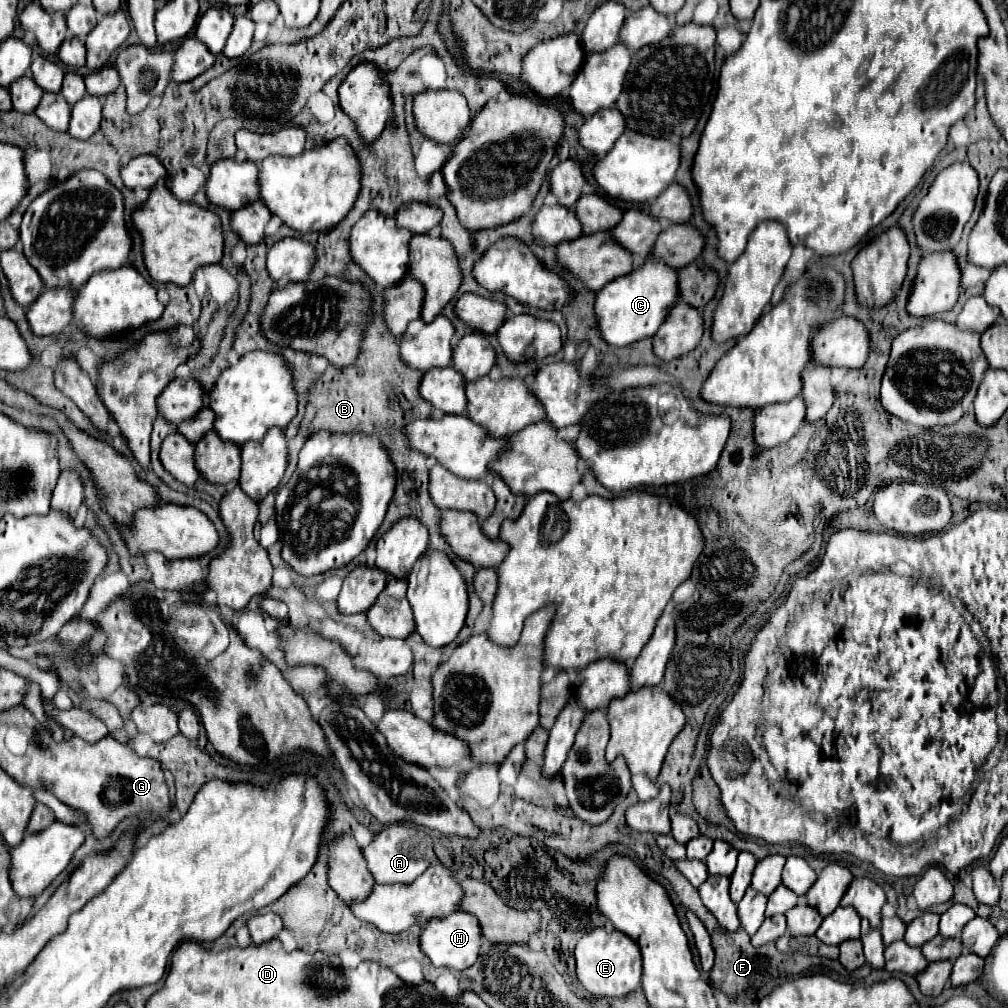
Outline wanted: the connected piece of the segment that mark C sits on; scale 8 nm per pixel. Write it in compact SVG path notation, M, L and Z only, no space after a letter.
M647 258L645 264L635 268L631 274L625 274L599 290L595 314L599 318L601 336L613 346L627 346L639 338L653 336L663 324L667 310L679 300L679 290L675 290L675 274L677 270L671 270L671 266L659 266L659 262L651 262L651 258Z

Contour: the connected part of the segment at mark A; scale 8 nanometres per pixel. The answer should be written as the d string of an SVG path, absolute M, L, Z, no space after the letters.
M409 824L385 826L375 836L375 840L363 848L363 856L377 884L411 884L437 858L433 850L433 840L423 830Z

